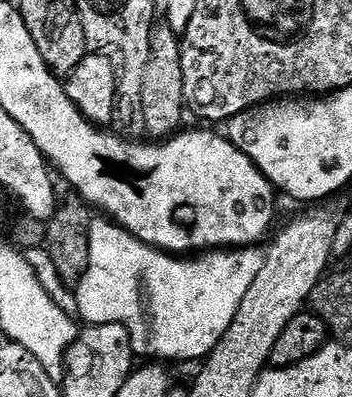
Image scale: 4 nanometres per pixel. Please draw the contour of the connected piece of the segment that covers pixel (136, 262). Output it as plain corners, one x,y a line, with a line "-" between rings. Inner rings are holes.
109,219
91,220
90,258
88,271
76,286
81,320
90,325
122,325
130,333
134,356
138,359
161,359
163,362
178,361
182,357
182,337
202,337
206,333
206,317
214,317
222,309
222,301
237,303
244,299
251,278
242,269
257,271
262,265
263,250
258,247
243,247
225,251
206,251
187,259
171,255
137,241
120,225
-
142,281
146,284
146,309
150,312
150,325
142,318
-
93,297
99,297
94,305

